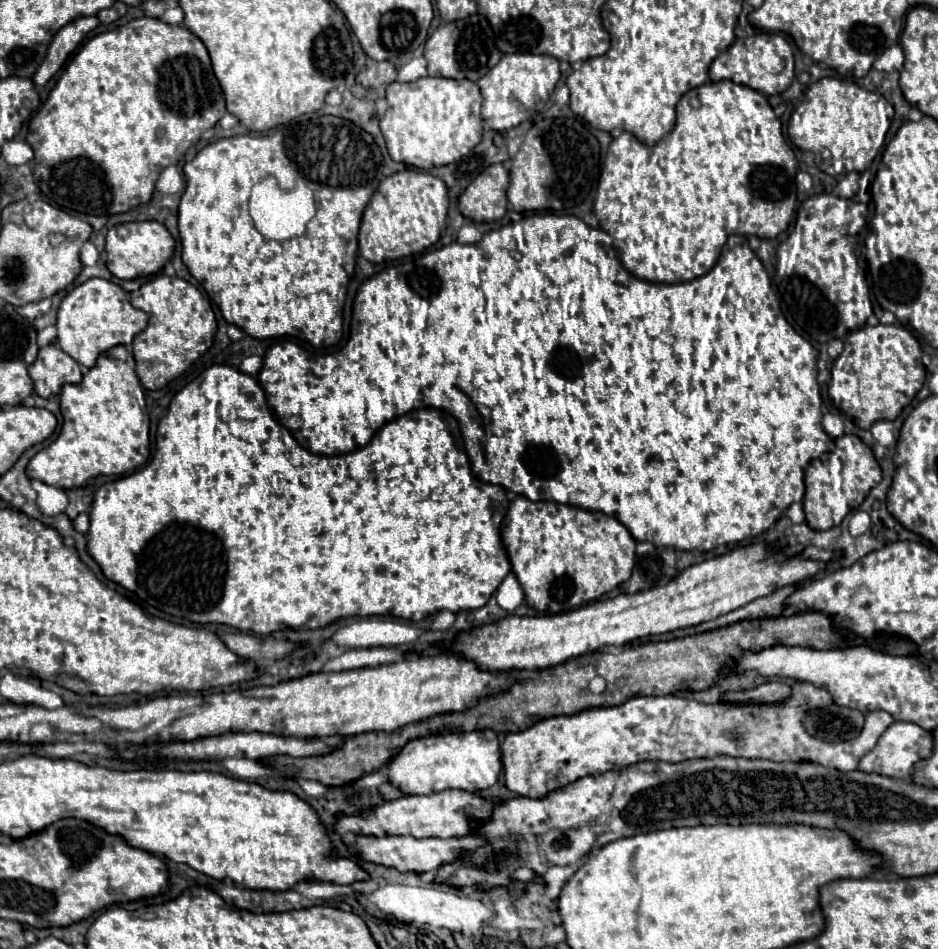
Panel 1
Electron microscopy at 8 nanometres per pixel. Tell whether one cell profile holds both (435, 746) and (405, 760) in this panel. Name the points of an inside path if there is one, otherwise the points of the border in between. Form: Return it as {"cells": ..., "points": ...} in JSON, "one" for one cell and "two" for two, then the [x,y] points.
{"cells":"one","points":[[424,762]]}

